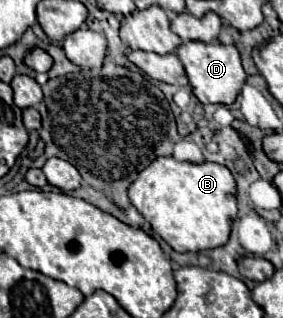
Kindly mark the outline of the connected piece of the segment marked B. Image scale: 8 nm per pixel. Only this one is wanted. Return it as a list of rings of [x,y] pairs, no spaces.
[[[173,156],[155,158],[145,170],[139,172],[137,180],[129,186],[131,204],[151,224],[153,232],[159,234],[175,252],[199,252],[227,244],[231,224],[237,218],[237,184],[227,166],[217,162],[179,162]]]

